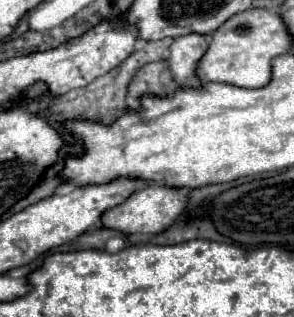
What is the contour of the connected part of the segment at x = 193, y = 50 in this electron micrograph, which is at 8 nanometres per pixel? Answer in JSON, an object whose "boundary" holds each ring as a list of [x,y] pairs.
{"boundary":[[[189,33],[173,39],[171,43],[171,57],[169,57],[169,69],[173,73],[173,79],[181,85],[199,87],[201,81],[195,77],[195,67],[201,55],[207,49],[207,39],[199,33]]]}

